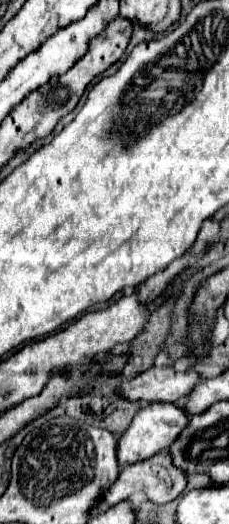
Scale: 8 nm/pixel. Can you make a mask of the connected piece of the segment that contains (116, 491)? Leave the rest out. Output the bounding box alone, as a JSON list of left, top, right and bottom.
[102,451,188,507]

